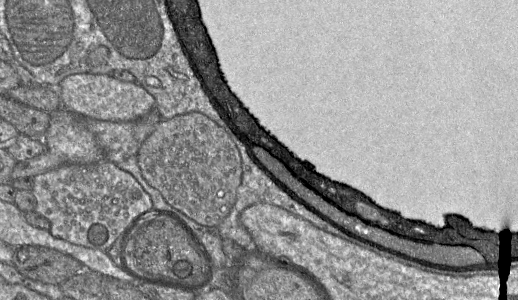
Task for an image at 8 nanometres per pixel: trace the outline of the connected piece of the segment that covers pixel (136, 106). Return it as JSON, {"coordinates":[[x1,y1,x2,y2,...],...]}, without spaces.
{"coordinates":[[73,74,58,87,62,108,83,118,125,122,137,120,155,109,155,99,136,82,117,80,102,74]]}

